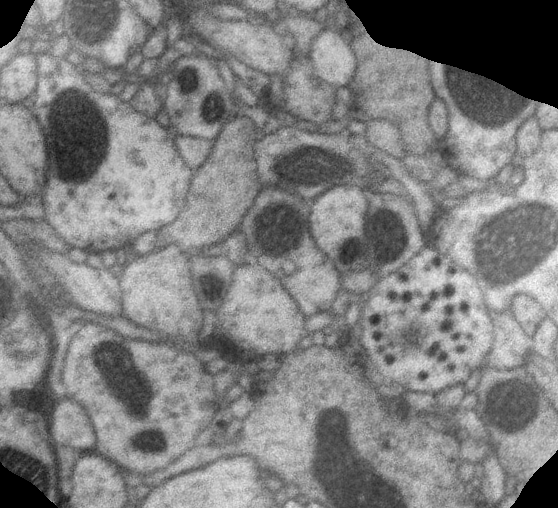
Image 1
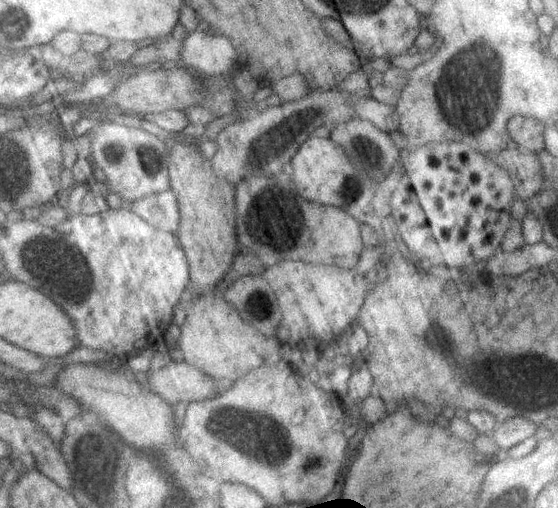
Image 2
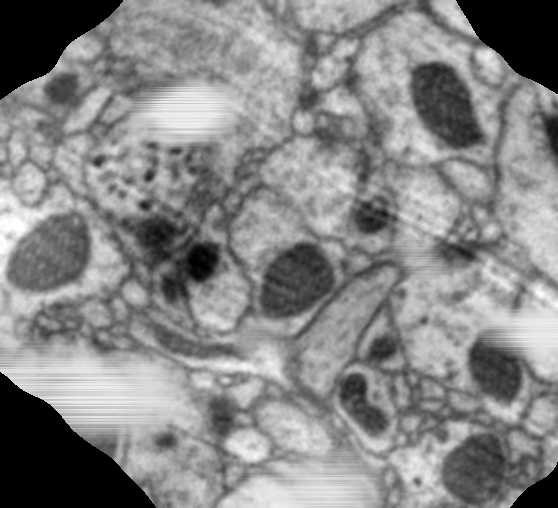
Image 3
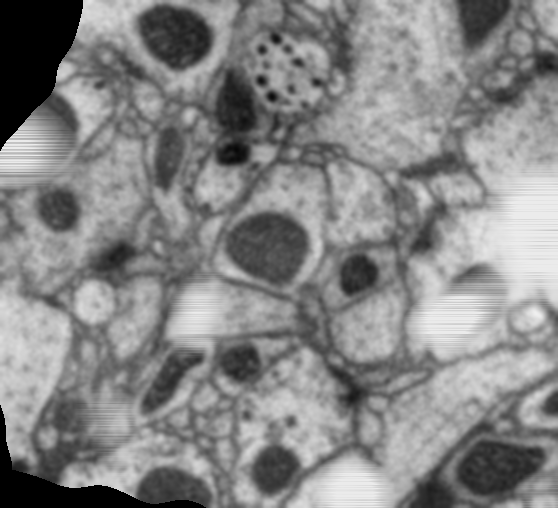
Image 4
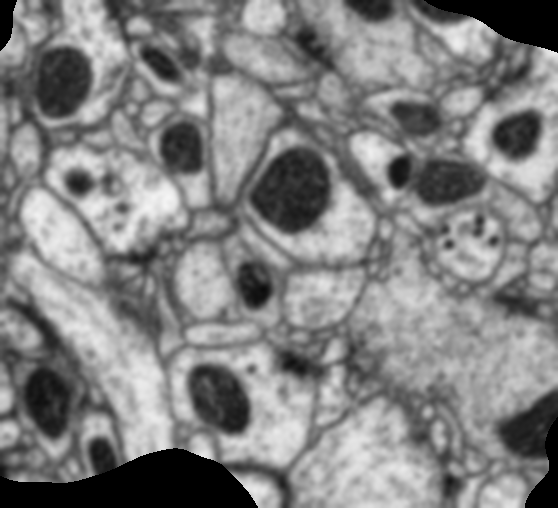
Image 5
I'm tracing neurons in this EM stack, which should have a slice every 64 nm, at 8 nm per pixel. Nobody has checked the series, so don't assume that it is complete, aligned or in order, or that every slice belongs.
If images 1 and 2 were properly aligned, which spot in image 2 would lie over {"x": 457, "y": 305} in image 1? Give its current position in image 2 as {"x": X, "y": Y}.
{"x": 463, "y": 169}

